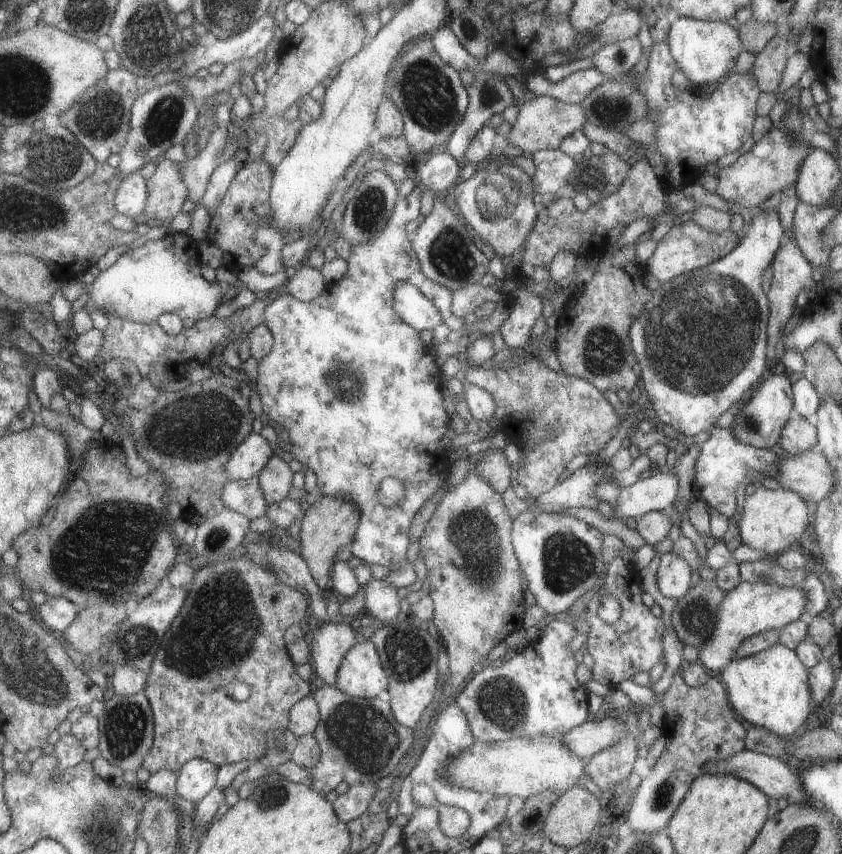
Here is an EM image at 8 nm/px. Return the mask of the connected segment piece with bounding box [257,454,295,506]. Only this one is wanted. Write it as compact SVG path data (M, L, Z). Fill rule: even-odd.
M273 456L273 460L267 464L267 468L257 476L261 490L267 496L269 506L273 502L281 502L287 498L289 490L293 488L293 470L289 462L285 462L281 456Z

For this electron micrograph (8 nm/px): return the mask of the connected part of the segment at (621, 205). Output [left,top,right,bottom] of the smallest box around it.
[523,158,667,266]

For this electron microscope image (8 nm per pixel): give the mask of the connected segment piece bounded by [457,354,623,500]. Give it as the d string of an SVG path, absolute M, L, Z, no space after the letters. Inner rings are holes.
M461 354L457 364L461 364L461 380L493 394L497 402L495 418L499 420L497 434L501 442L513 442L517 448L525 450L515 472L515 484L523 486L527 496L533 500L549 494L557 484L561 484L561 474L569 470L573 458L581 454L601 454L613 438L621 434L623 418L613 410L609 400L603 396L603 390L585 378L551 370L539 356L525 364L517 362L509 370L499 366L491 366L489 370L473 366L465 354Z

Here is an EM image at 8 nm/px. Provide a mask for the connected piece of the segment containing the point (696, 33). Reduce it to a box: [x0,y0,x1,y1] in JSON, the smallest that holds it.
[669,18,741,90]

